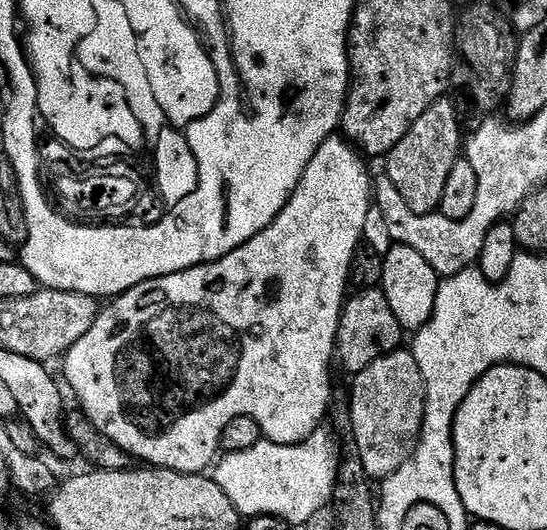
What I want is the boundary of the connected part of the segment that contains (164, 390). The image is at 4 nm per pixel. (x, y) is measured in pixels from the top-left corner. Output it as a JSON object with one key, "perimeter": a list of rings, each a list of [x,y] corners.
{"perimeter":[[[335,134],[329,136],[320,146],[320,150],[316,150],[316,154],[312,154],[312,162],[308,162],[308,170],[304,170],[304,174],[300,178],[300,182],[296,186],[296,190],[292,194],[292,198],[288,198],[288,202],[284,206],[284,210],[280,210],[280,214],[271,222],[264,230],[260,230],[260,234],[256,234],[252,238],[248,238],[248,242],[244,242],[244,246],[236,246],[236,250],[232,250],[228,254],[224,254],[224,258],[214,260],[211,264],[201,264],[195,268],[189,268],[183,272],[176,274],[168,274],[160,278],[152,278],[148,282],[140,282],[140,286],[132,286],[132,290],[122,293],[120,296],[113,297],[109,301],[110,304],[101,309],[96,318],[96,322],[92,322],[92,330],[88,330],[88,334],[84,334],[84,338],[80,338],[80,342],[76,342],[76,346],[72,346],[70,351],[64,357],[66,363],[66,380],[70,383],[70,388],[74,391],[74,396],[78,399],[77,407],[92,422],[92,426],[96,426],[96,430],[100,430],[100,434],[104,434],[108,438],[112,438],[112,442],[116,442],[116,446],[120,446],[120,450],[124,450],[135,461],[141,462],[146,466],[155,468],[167,468],[173,472],[183,472],[184,474],[202,474],[207,471],[215,463],[216,457],[219,455],[222,446],[222,435],[224,434],[224,426],[228,426],[231,416],[247,416],[252,418],[260,426],[263,437],[272,444],[301,444],[311,436],[313,432],[319,431],[322,419],[327,419],[328,409],[332,404],[332,395],[330,396],[330,364],[336,356],[336,345],[338,343],[338,323],[342,317],[342,305],[347,299],[346,283],[350,280],[350,267],[354,264],[354,255],[358,252],[358,244],[363,243],[362,235],[364,234],[364,218],[368,218],[368,210],[372,207],[372,176],[366,173],[367,161],[356,151],[353,144],[341,135]]]}

